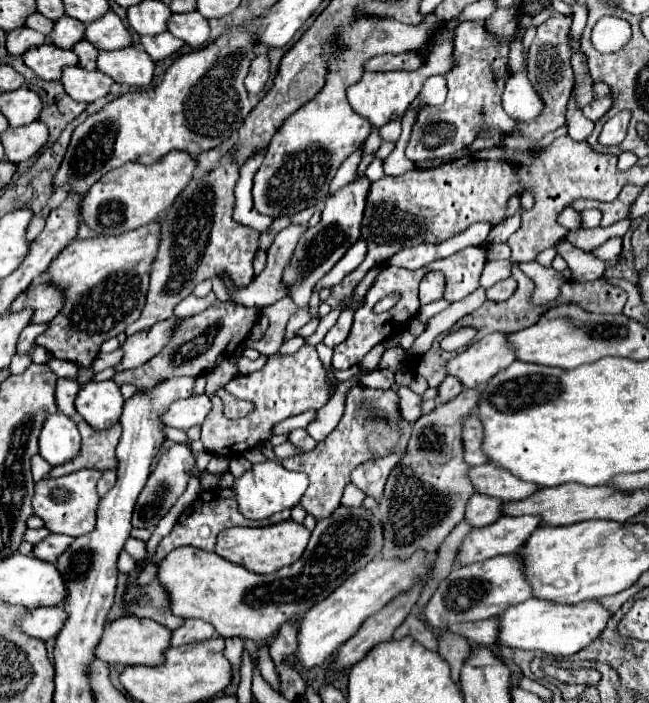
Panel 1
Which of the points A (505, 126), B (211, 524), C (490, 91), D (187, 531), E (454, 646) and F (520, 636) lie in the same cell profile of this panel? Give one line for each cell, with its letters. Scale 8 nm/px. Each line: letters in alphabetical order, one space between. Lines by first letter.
A C
B D
E
F

